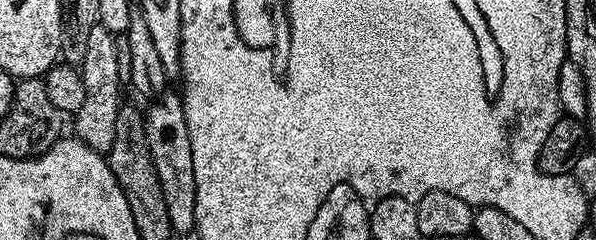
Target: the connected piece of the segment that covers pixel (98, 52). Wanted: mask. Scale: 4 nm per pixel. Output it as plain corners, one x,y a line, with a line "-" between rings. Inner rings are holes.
98,24
91,27
91,35
87,39
87,52
80,65
83,79
83,107
72,118
73,129
78,141
87,143
97,153
108,155
111,143
115,143
115,118
119,115
123,98
121,98
121,81
123,85
123,61
117,58
118,38
107,27

